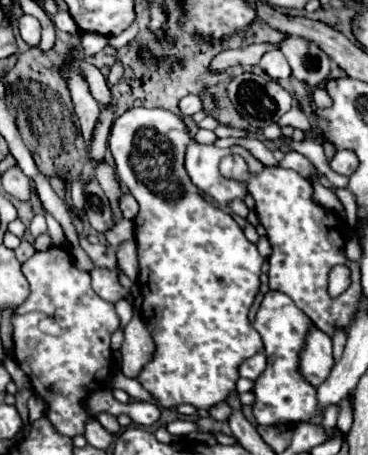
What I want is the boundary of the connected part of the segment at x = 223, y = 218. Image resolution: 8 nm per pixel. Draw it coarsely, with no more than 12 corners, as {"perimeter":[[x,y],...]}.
{"perimeter":[[180,115],[108,147],[136,197],[162,407],[210,409],[262,351],[264,257],[184,171]]}

